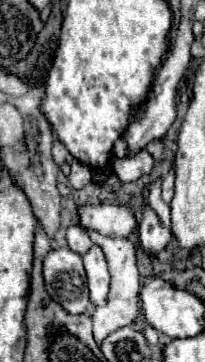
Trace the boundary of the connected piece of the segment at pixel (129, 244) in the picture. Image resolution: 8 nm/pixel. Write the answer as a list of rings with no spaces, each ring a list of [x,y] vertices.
[[[88,230],[89,237],[94,244],[98,244],[108,260],[108,268],[112,274],[112,284],[110,284],[110,296],[106,306],[98,306],[92,320],[94,320],[94,338],[96,342],[102,342],[108,334],[118,330],[120,326],[128,326],[136,320],[140,308],[138,308],[138,298],[136,294],[140,292],[140,274],[138,274],[138,264],[136,264],[136,246],[130,238],[108,238],[102,236],[100,232]]]

